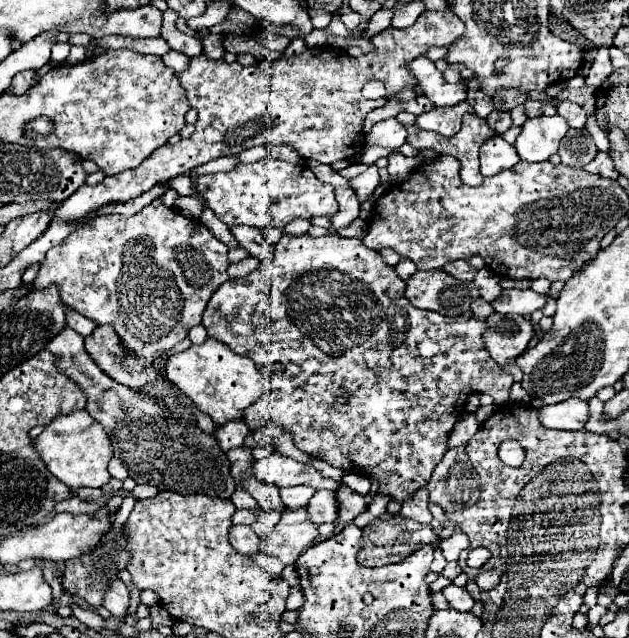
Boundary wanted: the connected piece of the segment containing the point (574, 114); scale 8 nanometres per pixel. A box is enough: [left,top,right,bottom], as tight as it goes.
[557,100,587,128]

